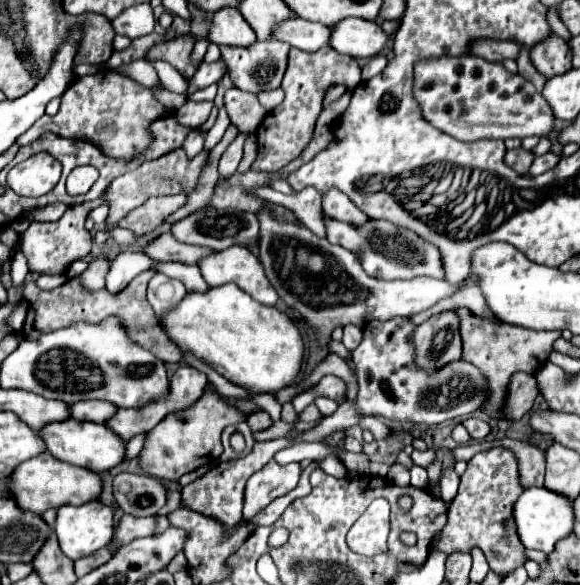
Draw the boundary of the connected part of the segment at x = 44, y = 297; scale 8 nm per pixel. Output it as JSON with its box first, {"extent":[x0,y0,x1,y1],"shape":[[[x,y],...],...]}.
{"extent":[23,272,183,362],"shape":[[[143,272],[127,288],[123,288],[117,294],[111,294],[107,288],[87,290],[81,284],[79,276],[69,278],[65,284],[49,290],[49,292],[41,290],[35,282],[27,282],[23,286],[23,292],[27,292],[29,312],[27,312],[27,320],[25,320],[25,326],[23,326],[23,334],[27,338],[37,338],[41,334],[53,332],[57,328],[65,328],[65,324],[71,324],[73,320],[85,320],[85,322],[99,324],[101,320],[105,320],[109,316],[115,316],[115,318],[119,318],[121,326],[125,328],[129,340],[143,346],[145,350],[149,350],[151,354],[155,354],[163,362],[181,362],[181,358],[183,358],[181,352],[177,352],[177,348],[173,348],[173,344],[169,344],[165,332],[161,332],[161,326],[157,324],[157,316],[155,316],[153,308],[149,306],[147,298],[145,298],[147,282],[151,280],[151,276],[153,276],[153,272]]]}

